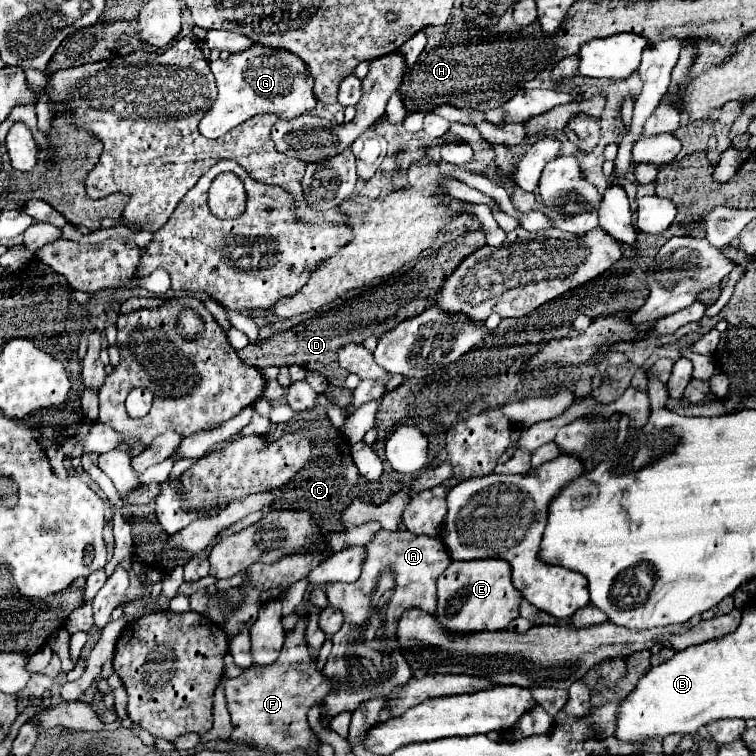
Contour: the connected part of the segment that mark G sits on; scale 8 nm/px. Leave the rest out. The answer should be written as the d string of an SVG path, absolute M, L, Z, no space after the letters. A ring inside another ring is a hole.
M253 46L247 52L231 54L227 60L211 62L211 72L217 80L219 96L213 108L203 116L199 130L207 138L219 138L255 114L275 112L285 120L301 116L315 108L313 82L303 60L287 50L273 50L267 46Z

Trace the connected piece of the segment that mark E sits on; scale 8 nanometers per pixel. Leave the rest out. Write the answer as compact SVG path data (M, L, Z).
M469 560L451 562L437 578L437 612L439 624L449 632L467 634L479 630L505 630L519 616L523 594L511 584L511 568L505 560Z

